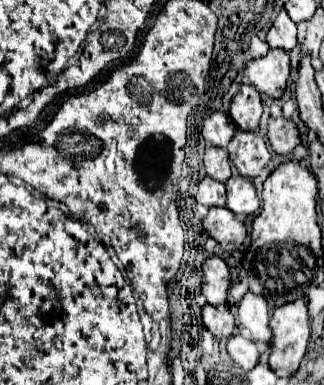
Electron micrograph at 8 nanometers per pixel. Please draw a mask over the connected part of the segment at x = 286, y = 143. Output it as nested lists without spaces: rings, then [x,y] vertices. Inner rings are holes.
[[[285,117],[269,119],[269,133],[267,133],[267,137],[269,137],[269,143],[271,143],[273,151],[279,153],[279,155],[293,153],[293,149],[301,143],[295,123],[285,119]]]

